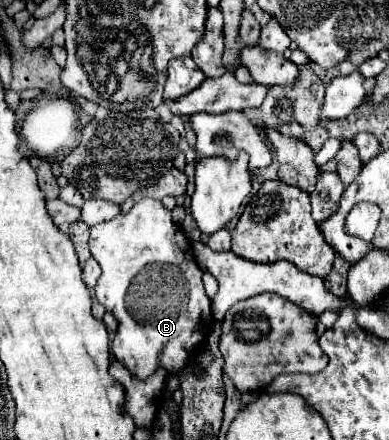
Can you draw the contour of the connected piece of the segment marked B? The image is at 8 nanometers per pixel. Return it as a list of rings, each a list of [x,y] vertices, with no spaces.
[[[145,198],[133,206],[127,214],[117,214],[105,224],[91,228],[91,256],[101,264],[101,278],[97,280],[95,300],[113,312],[119,320],[117,334],[111,342],[113,356],[123,362],[133,376],[145,380],[155,370],[163,368],[167,372],[181,372],[195,354],[195,348],[203,344],[211,332],[211,300],[205,294],[201,282],[201,268],[195,262],[193,248],[185,238],[183,230],[173,222],[171,212],[161,204],[161,200]]]

